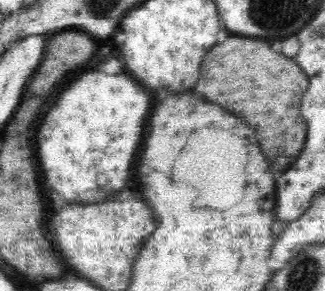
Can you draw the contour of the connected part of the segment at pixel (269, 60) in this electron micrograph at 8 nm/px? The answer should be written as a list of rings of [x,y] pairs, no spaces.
[[[228,37],[224,43],[214,45],[206,53],[198,83],[194,87],[194,95],[218,103],[232,115],[238,115],[240,119],[250,123],[250,127],[258,133],[258,143],[270,167],[276,171],[284,171],[294,163],[296,155],[304,147],[306,123],[298,115],[298,107],[306,87],[308,87],[308,79],[304,77],[302,71],[298,73],[296,63],[290,61],[288,57],[276,53],[272,47],[256,39]]]

